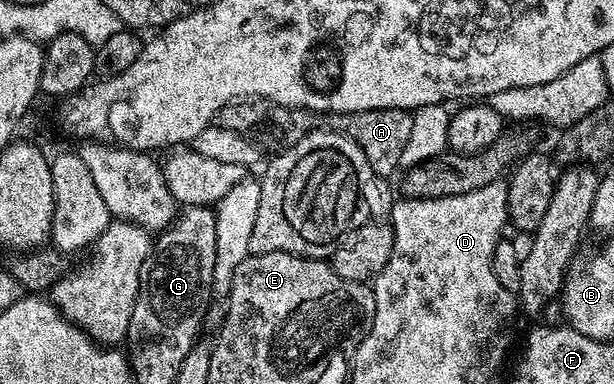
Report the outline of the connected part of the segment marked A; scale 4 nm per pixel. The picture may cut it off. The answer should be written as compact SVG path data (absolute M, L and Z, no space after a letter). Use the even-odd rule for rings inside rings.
M258 98L234 100L225 105L218 114L217 122L225 130L234 130L249 138L263 150L292 148L310 132L340 132L361 146L365 158L369 158L369 166L373 166L376 174L384 178L391 178L395 171L400 171L402 155L413 131L412 113L405 108L374 108L364 112L310 112L304 108L290 108Z

